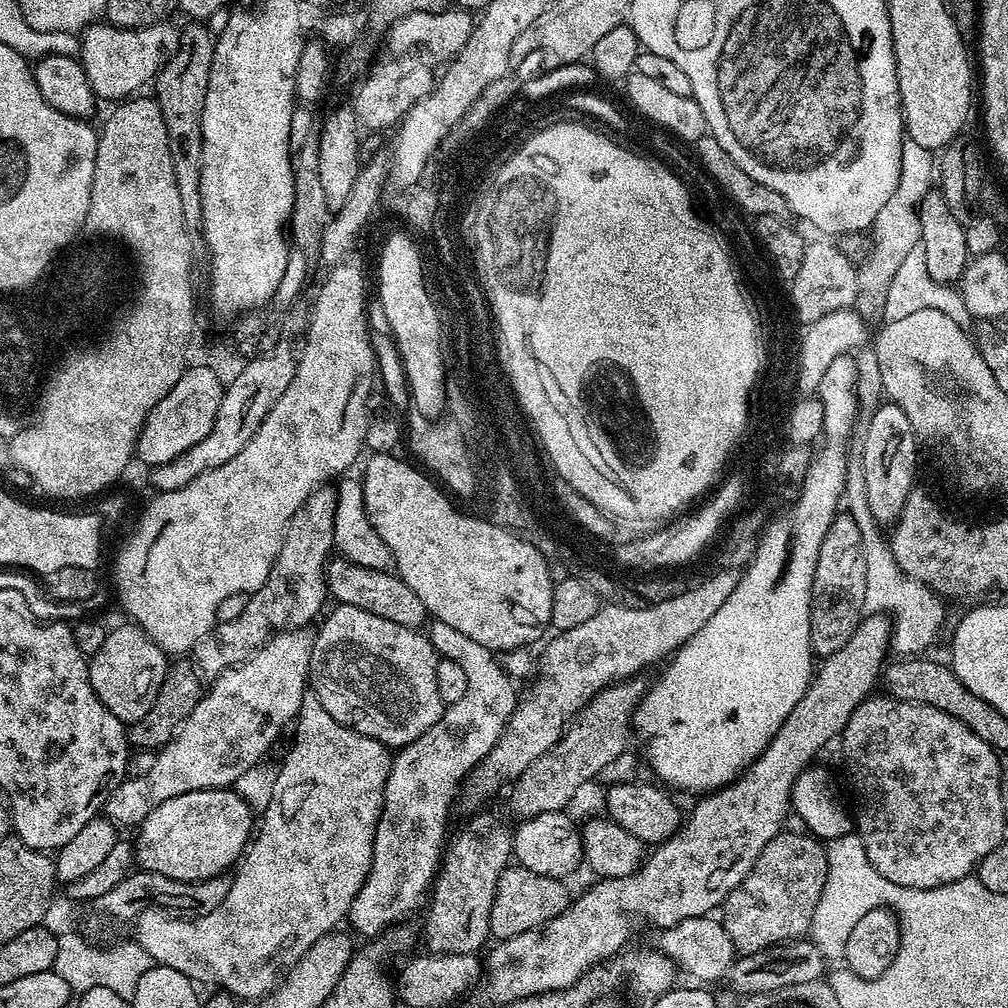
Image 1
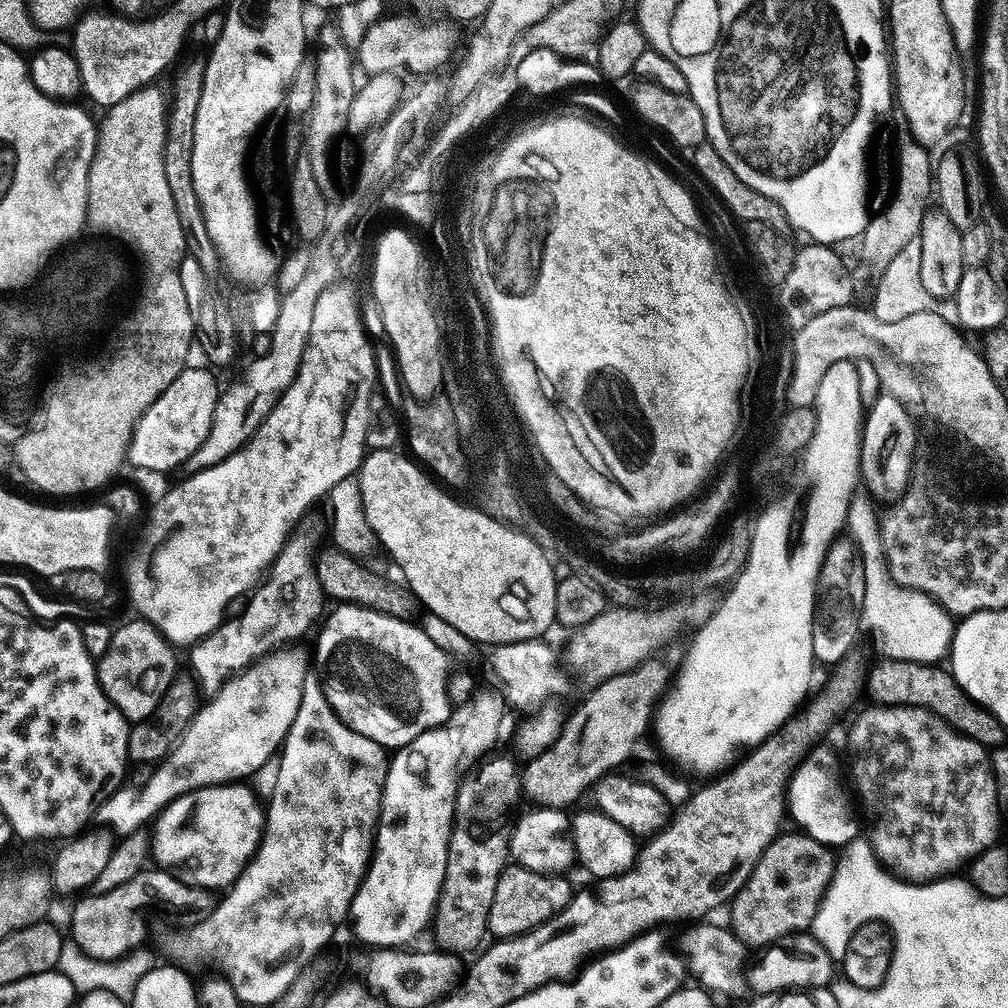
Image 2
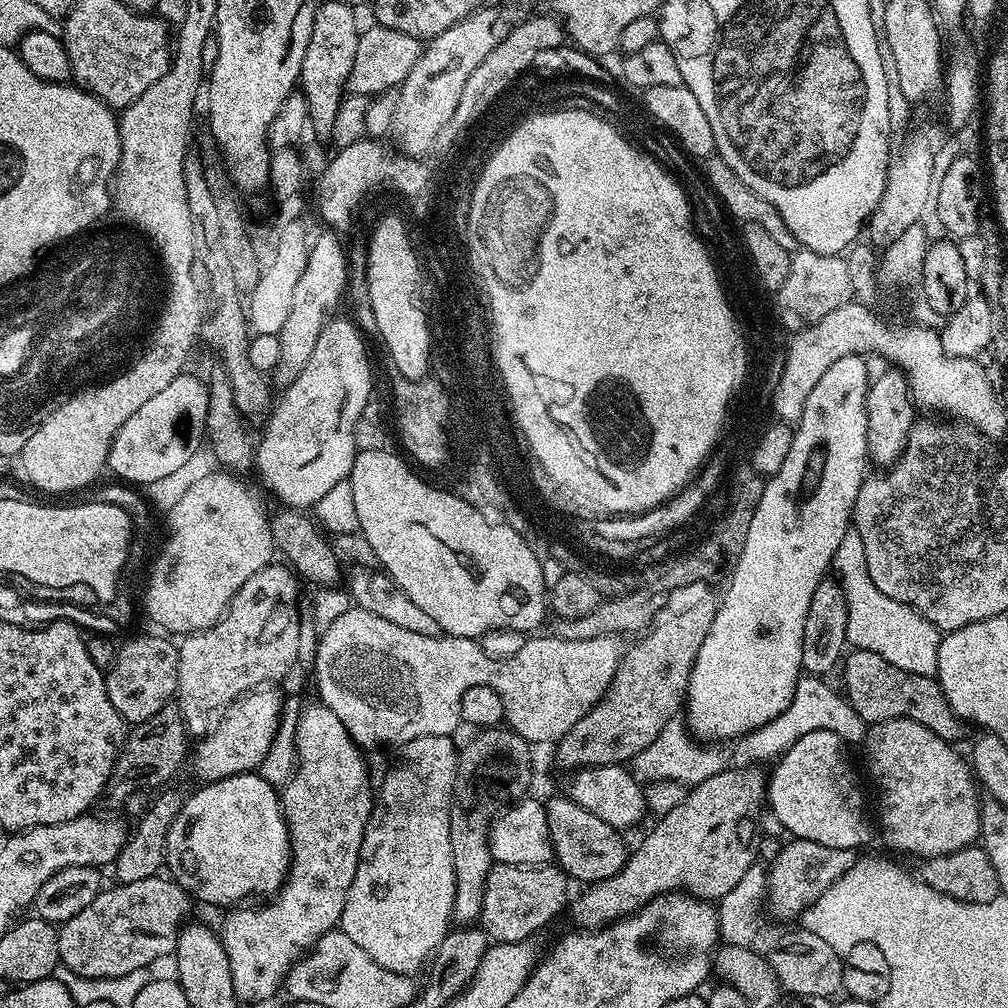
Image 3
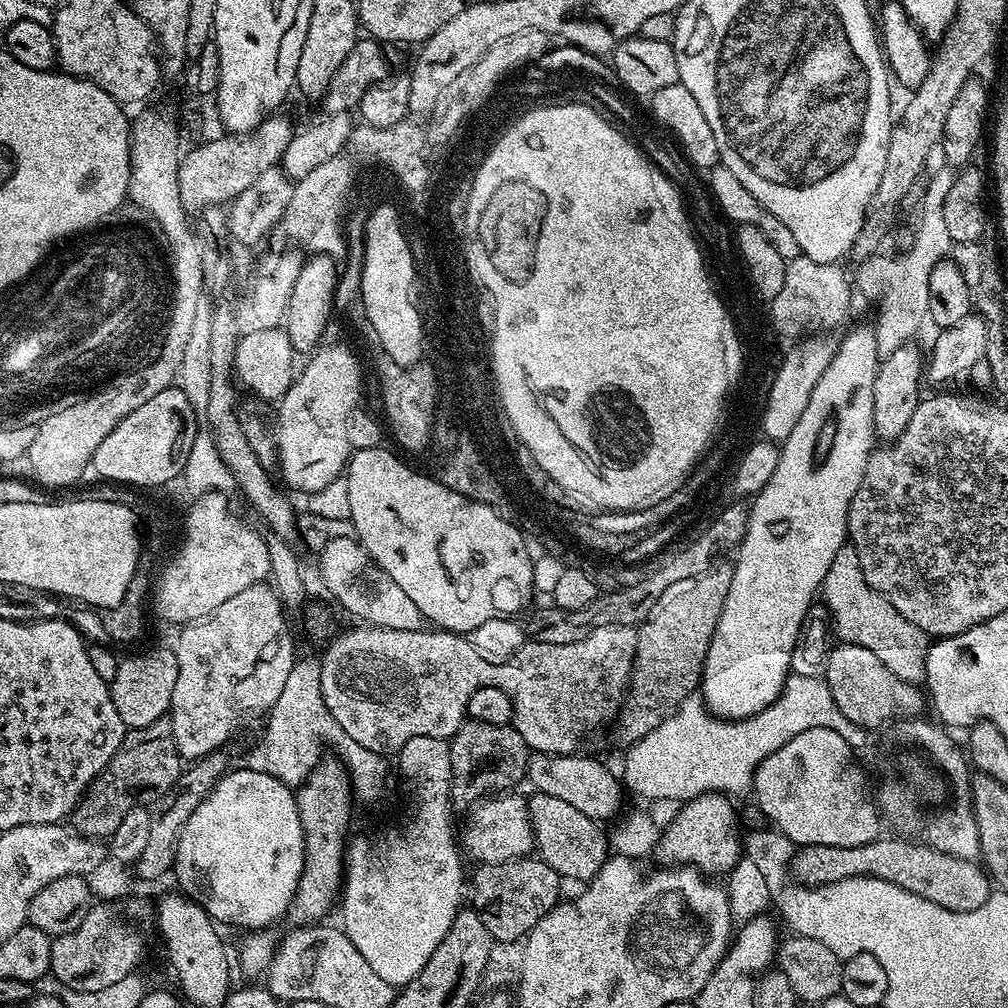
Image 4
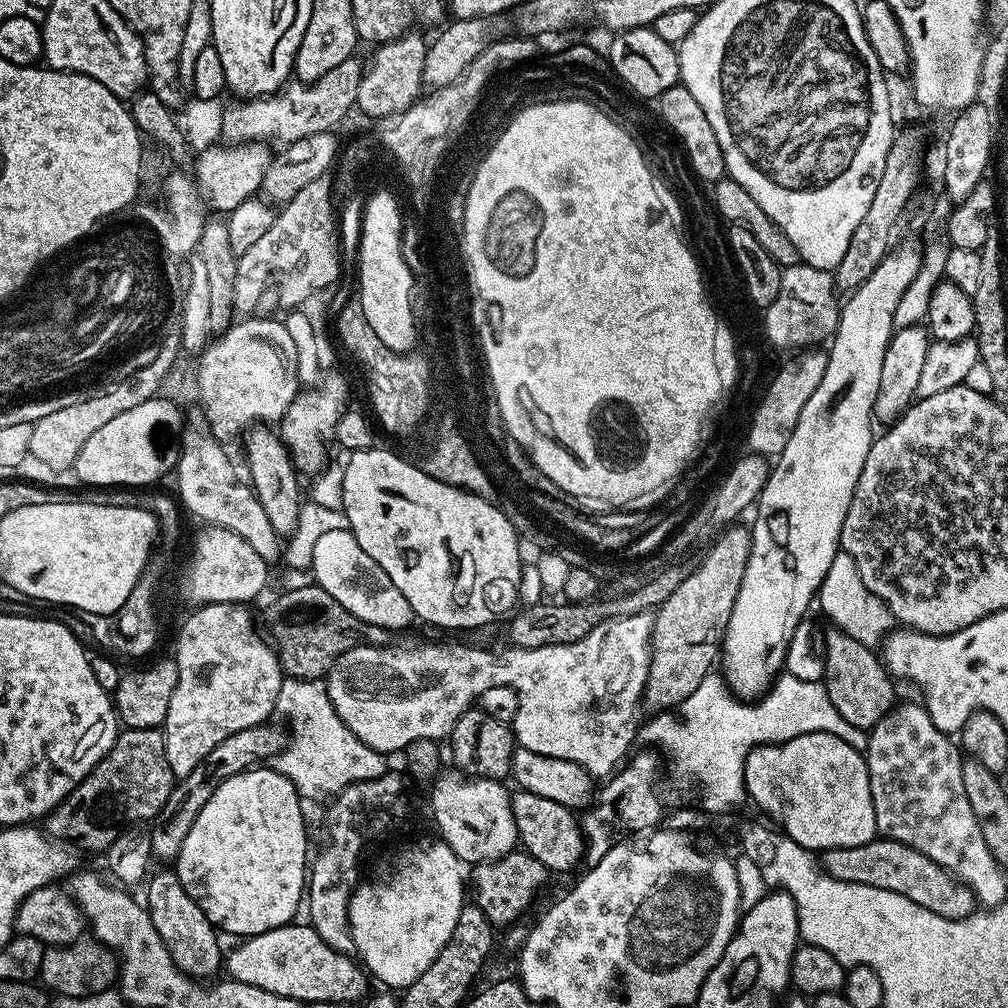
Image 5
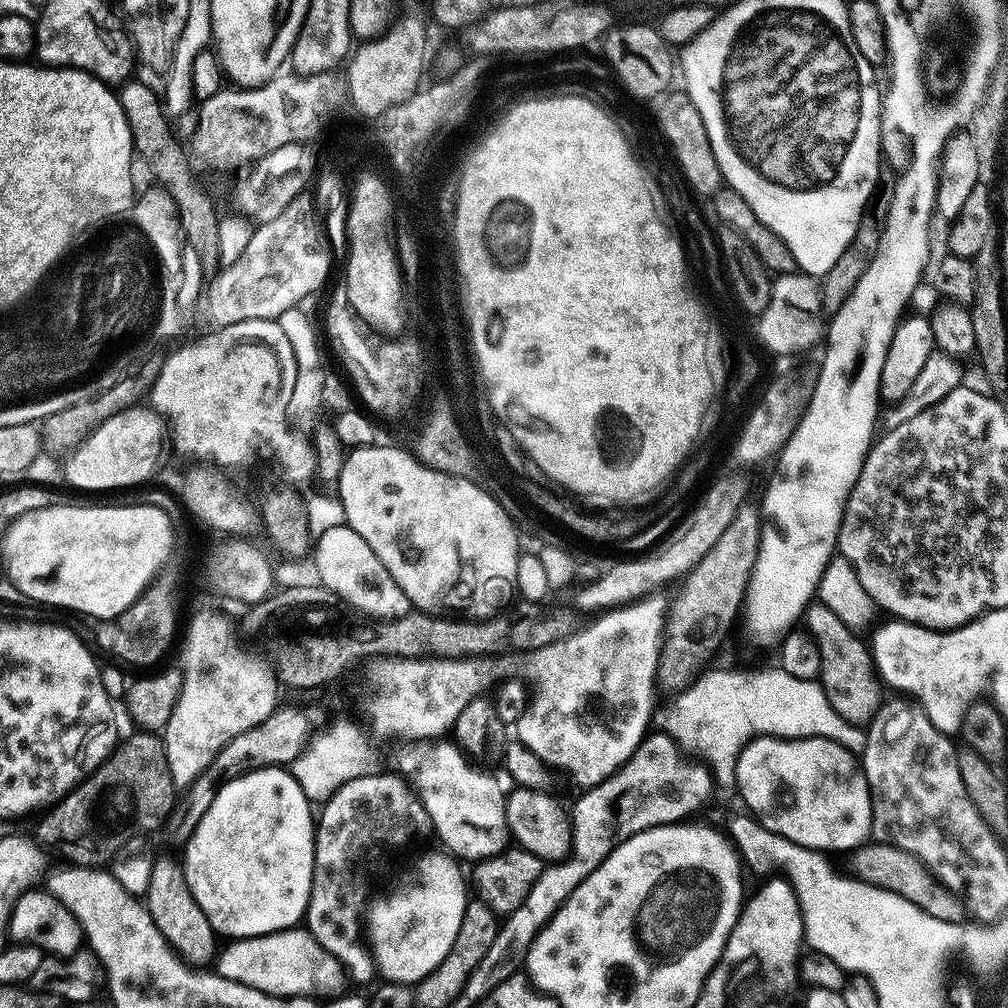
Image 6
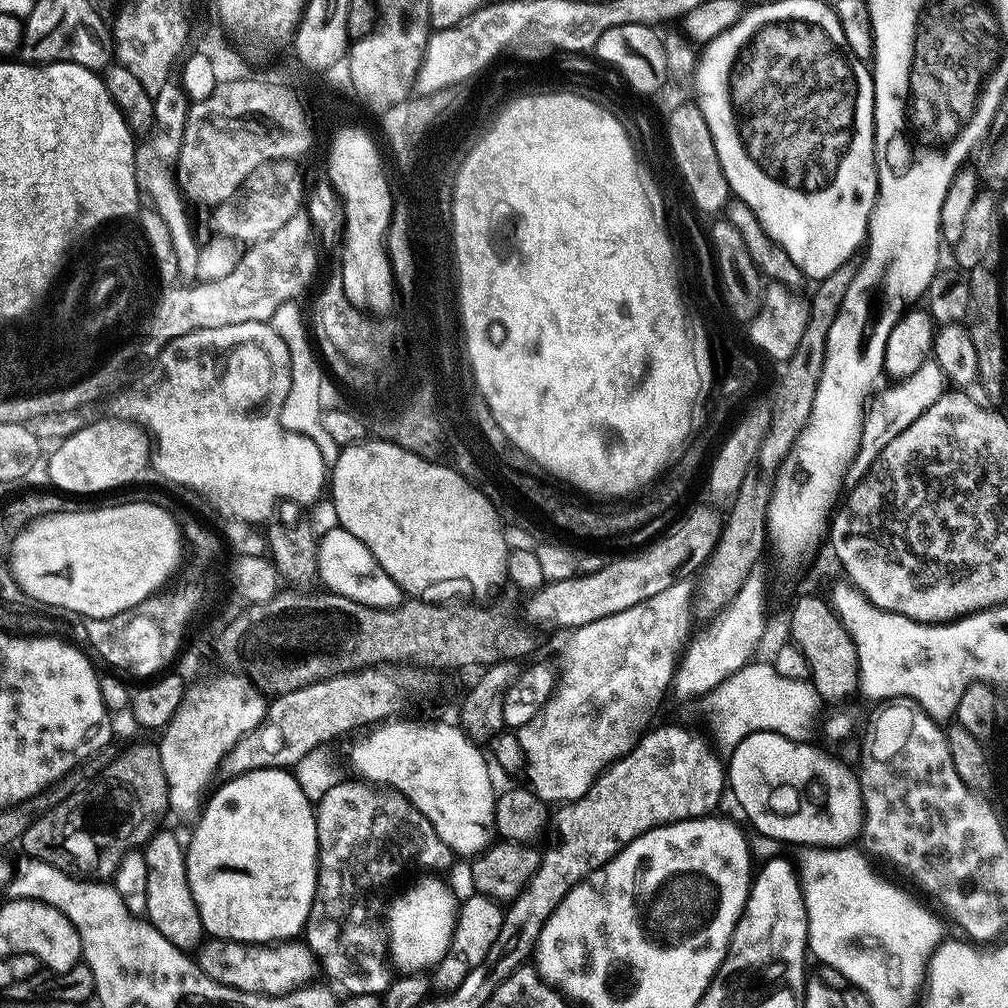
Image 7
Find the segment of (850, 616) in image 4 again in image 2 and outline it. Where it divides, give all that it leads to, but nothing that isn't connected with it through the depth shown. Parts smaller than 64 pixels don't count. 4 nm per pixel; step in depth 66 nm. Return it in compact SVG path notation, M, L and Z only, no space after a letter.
M858 490L851 498L846 521L849 537L857 548L864 582L860 629L875 635L876 646L885 659L937 665L951 649L955 621L936 600L893 582L884 561L878 512L872 504L873 499L865 491Z

